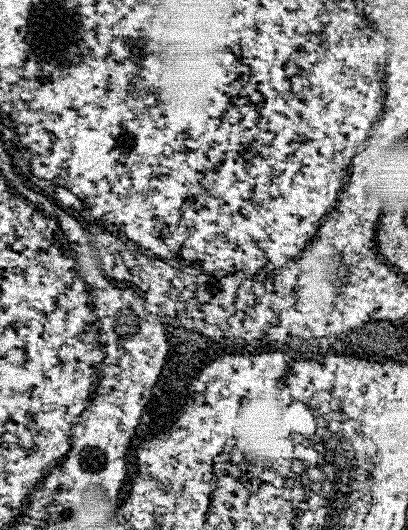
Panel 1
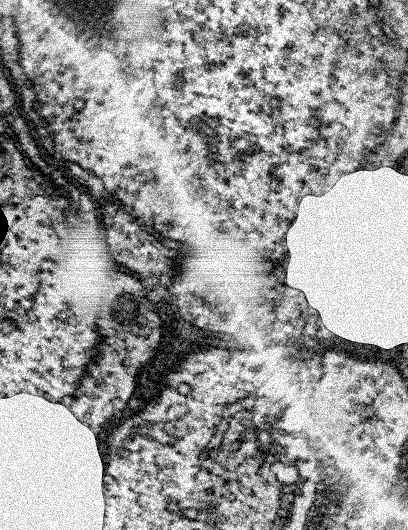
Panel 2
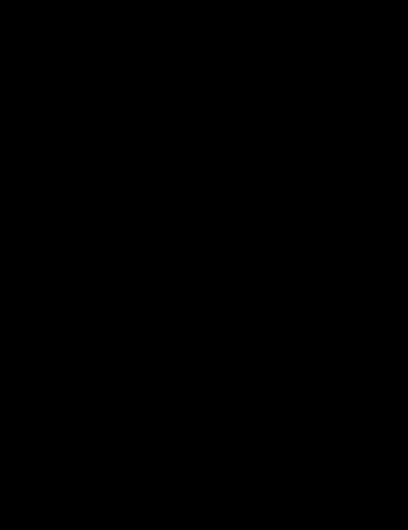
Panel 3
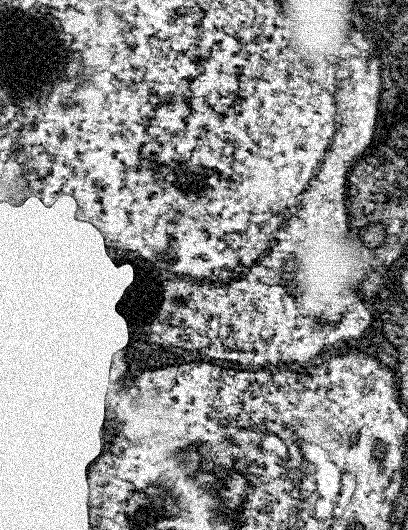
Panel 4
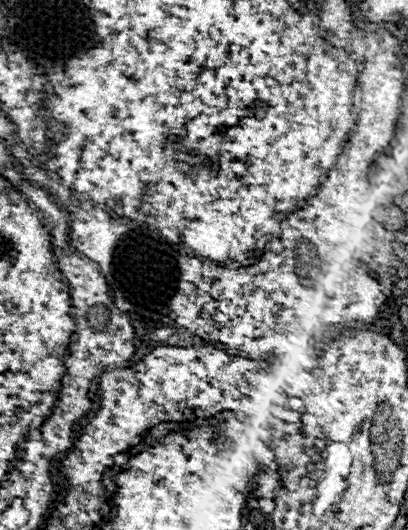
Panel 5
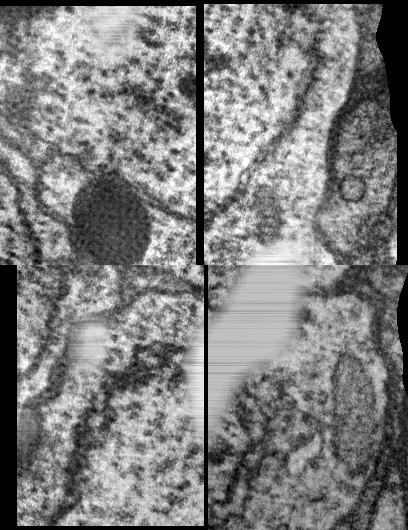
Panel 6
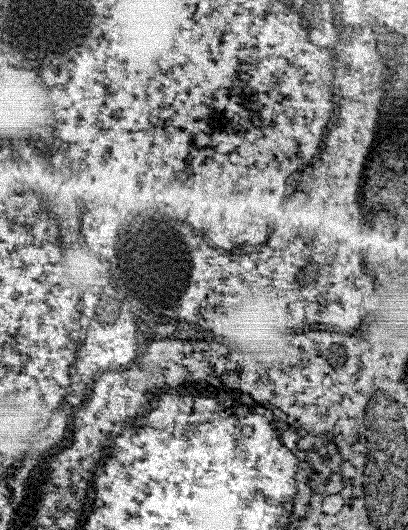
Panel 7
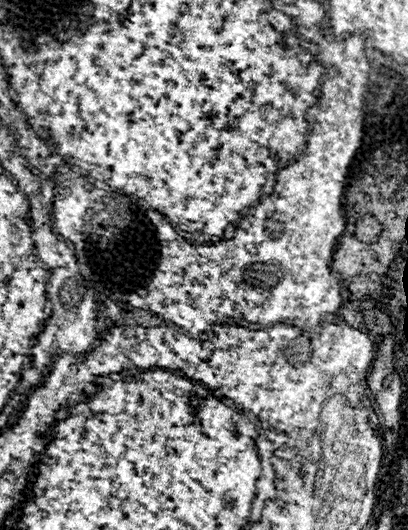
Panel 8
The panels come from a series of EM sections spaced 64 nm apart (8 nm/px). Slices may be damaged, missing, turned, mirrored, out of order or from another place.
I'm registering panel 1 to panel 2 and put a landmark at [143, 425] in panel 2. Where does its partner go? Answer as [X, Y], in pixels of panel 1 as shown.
[159, 437]

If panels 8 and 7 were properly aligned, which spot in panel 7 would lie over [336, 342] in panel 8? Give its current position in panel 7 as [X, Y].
[374, 339]

